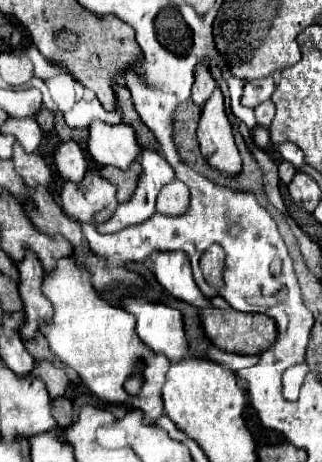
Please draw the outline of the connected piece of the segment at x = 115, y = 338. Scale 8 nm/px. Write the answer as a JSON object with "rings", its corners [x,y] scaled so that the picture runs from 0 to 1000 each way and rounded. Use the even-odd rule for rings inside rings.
{"rings":[[[230,556],[186,561],[168,587],[137,591],[130,634],[161,652],[168,682],[149,699],[124,699],[130,725],[155,742],[155,760],[211,794],[236,799],[267,838],[335,872],[379,872],[447,894],[453,916],[484,916],[509,894],[503,833],[528,781],[453,751],[422,725],[422,690],[391,669],[329,656],[286,621],[280,591]],[[422,781],[447,781],[441,838],[429,855],[385,846],[385,825],[410,812]]]}

